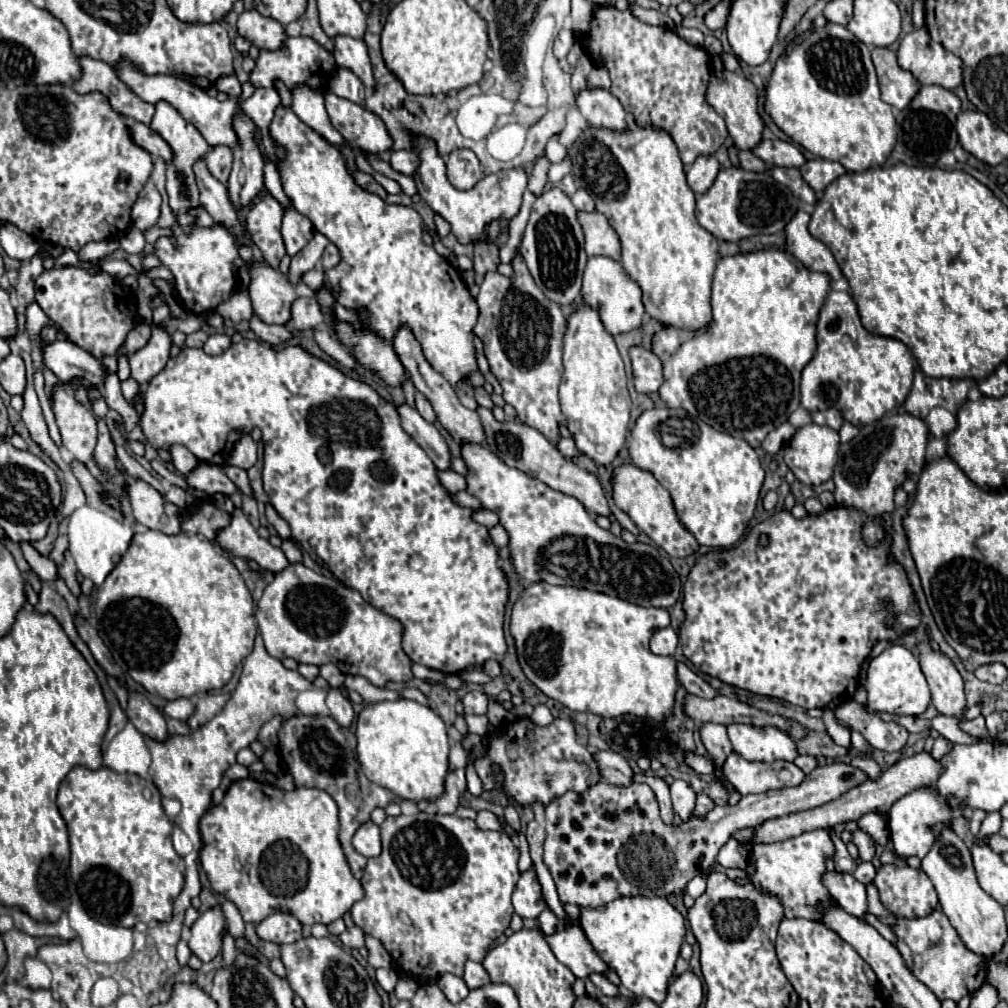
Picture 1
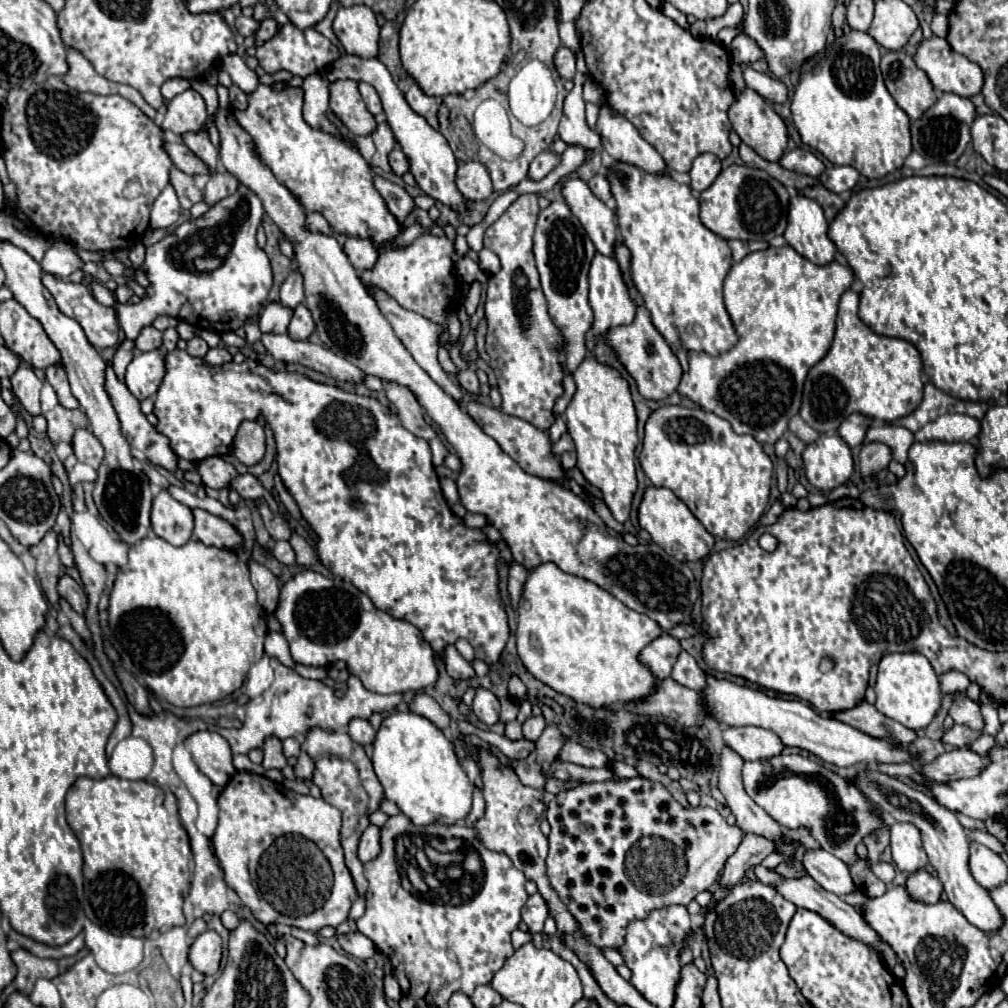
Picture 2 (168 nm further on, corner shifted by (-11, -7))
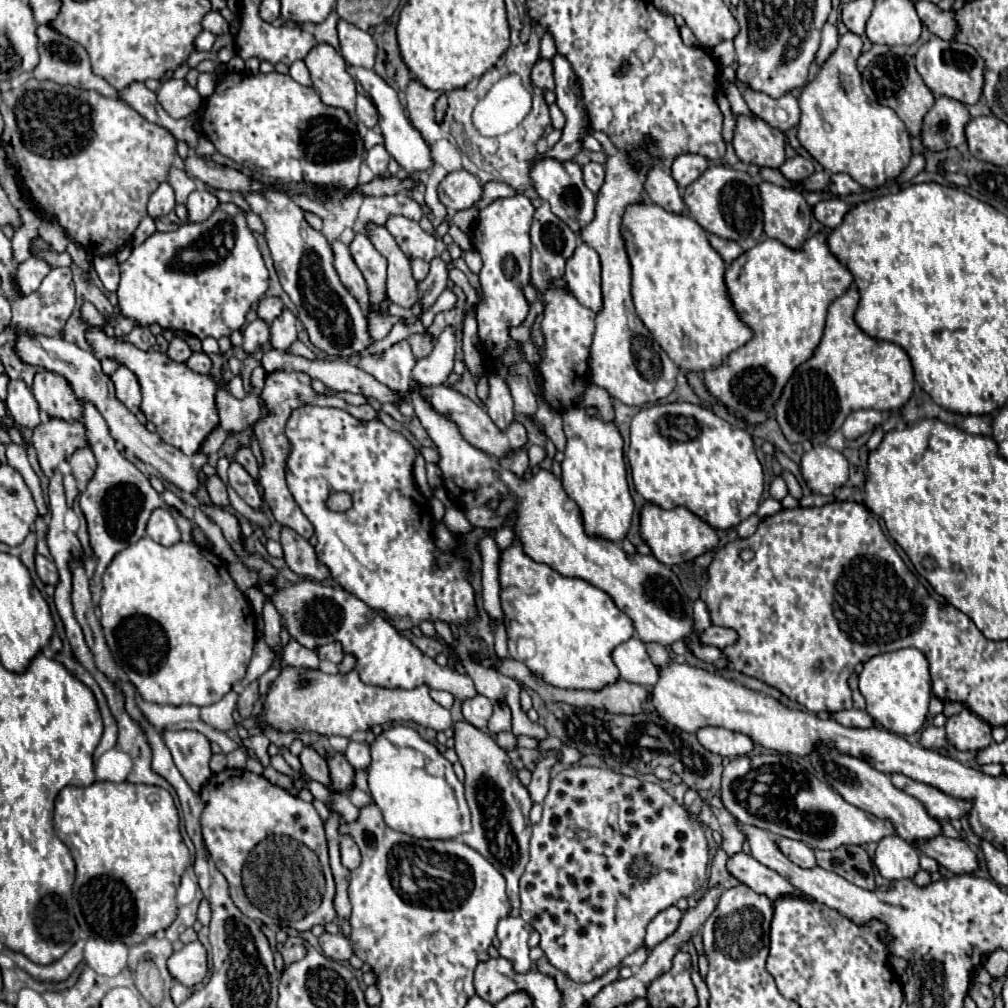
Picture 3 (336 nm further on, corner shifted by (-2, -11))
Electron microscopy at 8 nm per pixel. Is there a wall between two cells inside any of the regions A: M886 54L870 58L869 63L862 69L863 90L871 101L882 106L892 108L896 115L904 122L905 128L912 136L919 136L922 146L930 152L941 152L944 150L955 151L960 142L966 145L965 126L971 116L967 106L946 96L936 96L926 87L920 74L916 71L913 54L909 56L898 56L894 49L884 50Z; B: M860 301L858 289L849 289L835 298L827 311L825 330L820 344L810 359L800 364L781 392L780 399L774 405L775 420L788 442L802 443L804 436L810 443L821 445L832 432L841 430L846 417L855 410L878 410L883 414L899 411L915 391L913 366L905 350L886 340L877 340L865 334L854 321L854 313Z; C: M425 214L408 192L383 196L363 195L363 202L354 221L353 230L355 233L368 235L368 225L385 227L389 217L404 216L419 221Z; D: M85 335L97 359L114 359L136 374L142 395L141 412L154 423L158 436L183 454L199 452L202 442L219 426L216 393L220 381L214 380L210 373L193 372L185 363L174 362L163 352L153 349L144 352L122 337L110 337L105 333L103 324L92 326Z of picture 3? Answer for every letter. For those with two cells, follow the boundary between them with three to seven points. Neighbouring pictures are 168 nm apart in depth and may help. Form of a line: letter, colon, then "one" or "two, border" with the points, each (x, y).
A: two, border (936, 96), (922, 118), (918, 135)
B: one
C: one
D: one

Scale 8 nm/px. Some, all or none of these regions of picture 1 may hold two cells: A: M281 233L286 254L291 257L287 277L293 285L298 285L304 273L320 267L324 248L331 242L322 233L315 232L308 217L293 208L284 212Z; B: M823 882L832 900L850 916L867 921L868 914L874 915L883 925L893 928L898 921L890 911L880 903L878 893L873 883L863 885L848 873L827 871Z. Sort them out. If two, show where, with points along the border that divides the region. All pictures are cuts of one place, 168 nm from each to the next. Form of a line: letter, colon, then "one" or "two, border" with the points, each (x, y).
A: two, border (315, 232), (307, 243), (291, 257)
B: two, border (866, 885), (867, 899), (869, 913)

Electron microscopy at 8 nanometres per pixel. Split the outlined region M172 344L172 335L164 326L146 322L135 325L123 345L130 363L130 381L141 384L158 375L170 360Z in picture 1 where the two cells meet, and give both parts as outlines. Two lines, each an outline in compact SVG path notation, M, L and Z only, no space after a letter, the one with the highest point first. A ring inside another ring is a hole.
M146 322L138 323L134 329L126 336L125 343L123 345L124 353L132 355L137 353L139 349L145 347L148 344L151 336L151 325Z
M152 323L148 344L137 353L127 355L132 376L130 381L141 384L150 382L154 376L158 375L170 360L172 344L171 333L164 326Z

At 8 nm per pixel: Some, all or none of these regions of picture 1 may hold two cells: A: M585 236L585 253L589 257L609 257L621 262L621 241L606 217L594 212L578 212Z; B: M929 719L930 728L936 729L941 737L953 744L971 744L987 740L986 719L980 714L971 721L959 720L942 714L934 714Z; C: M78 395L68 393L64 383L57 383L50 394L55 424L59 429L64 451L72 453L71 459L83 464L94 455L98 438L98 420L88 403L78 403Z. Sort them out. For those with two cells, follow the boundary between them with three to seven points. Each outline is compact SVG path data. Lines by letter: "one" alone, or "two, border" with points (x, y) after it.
A: one
B: two, border (960, 720), (959, 726), (965, 732), (979, 739)
C: one

